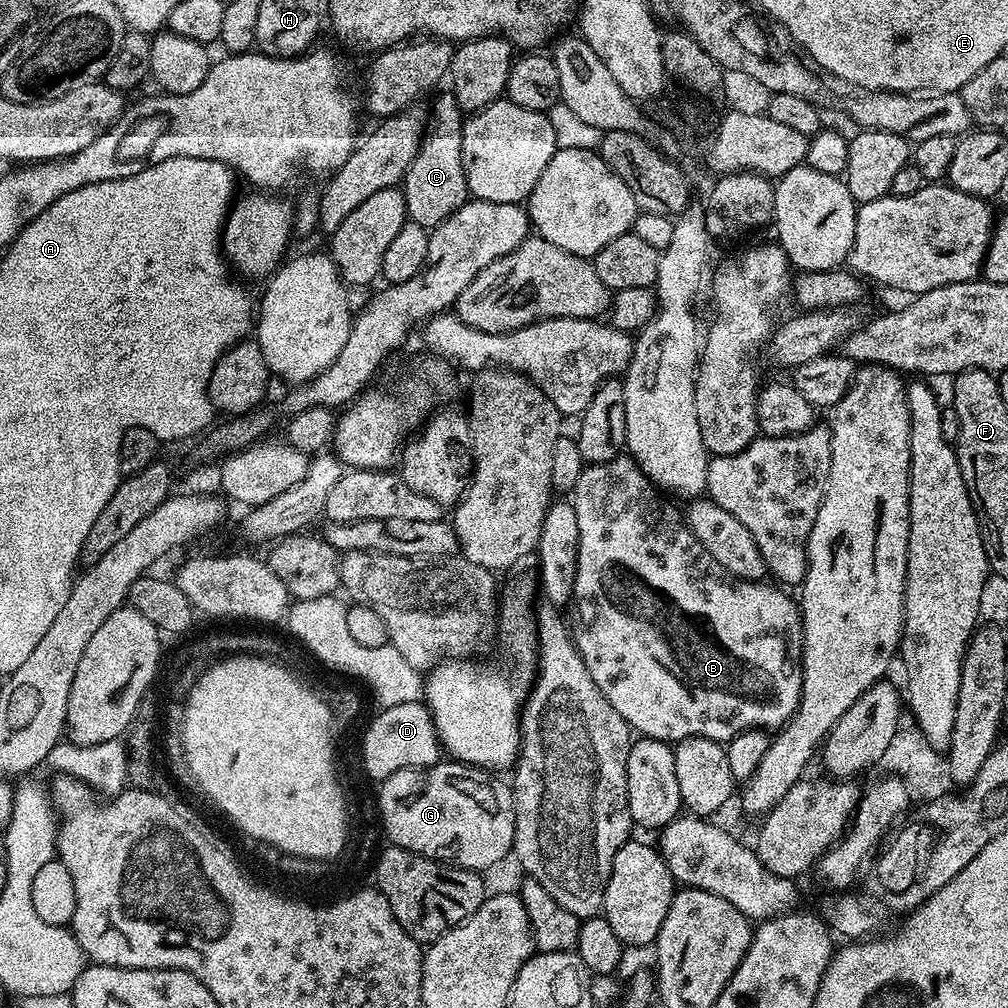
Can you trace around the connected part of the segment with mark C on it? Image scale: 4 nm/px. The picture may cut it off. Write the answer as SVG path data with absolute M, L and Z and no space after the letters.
M451 94L440 96L430 108L430 123L427 125L420 150L414 162L406 170L402 181L402 191L406 198L406 210L411 223L429 230L439 227L454 215L470 199L464 155L462 154L462 134L466 113L458 106Z

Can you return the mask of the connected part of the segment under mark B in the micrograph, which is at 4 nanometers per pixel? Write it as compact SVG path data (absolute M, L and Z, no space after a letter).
M624 454L604 463L589 463L572 488L570 502L574 506L574 515L578 517L578 574L572 591L576 604L574 639L582 662L586 662L586 670L590 670L590 678L594 678L598 690L602 690L610 706L622 714L633 733L650 740L679 742L691 736L705 736L711 740L729 742L740 732L783 728L798 710L802 694L800 659L804 649L804 631L799 603L793 597L791 600L783 587L770 588L762 582L729 576L723 566L701 546L698 538L694 538L681 513L680 516L676 513L674 505L664 504L663 498L636 462Z

